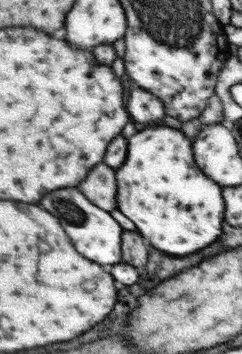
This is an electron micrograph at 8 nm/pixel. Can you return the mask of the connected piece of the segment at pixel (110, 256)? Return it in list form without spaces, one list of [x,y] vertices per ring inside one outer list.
[[[79,188],[47,194],[39,206],[45,206],[45,210],[49,210],[51,214],[61,214],[61,218],[65,218],[65,230],[73,238],[73,244],[77,246],[77,250],[81,250],[81,254],[85,254],[85,258],[93,258],[93,262],[97,262],[97,264],[123,262],[123,258],[121,258],[123,228],[121,228],[121,224],[109,212],[101,210],[91,200],[87,200]]]

